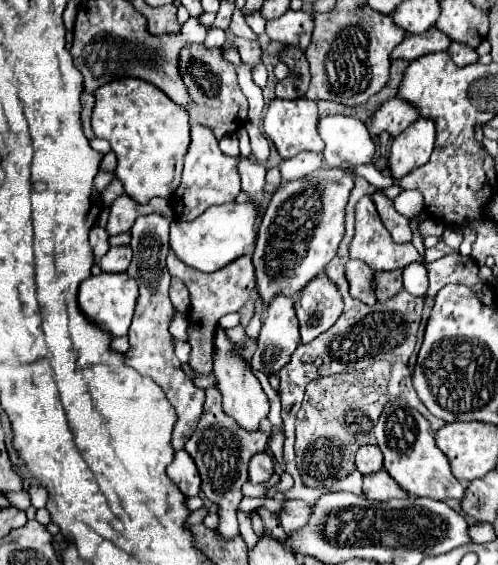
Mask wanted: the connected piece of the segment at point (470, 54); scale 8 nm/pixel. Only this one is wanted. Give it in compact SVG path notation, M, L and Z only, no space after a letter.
M452 42L446 52L448 52L453 62L459 67L464 67L478 61L476 50L467 44Z

